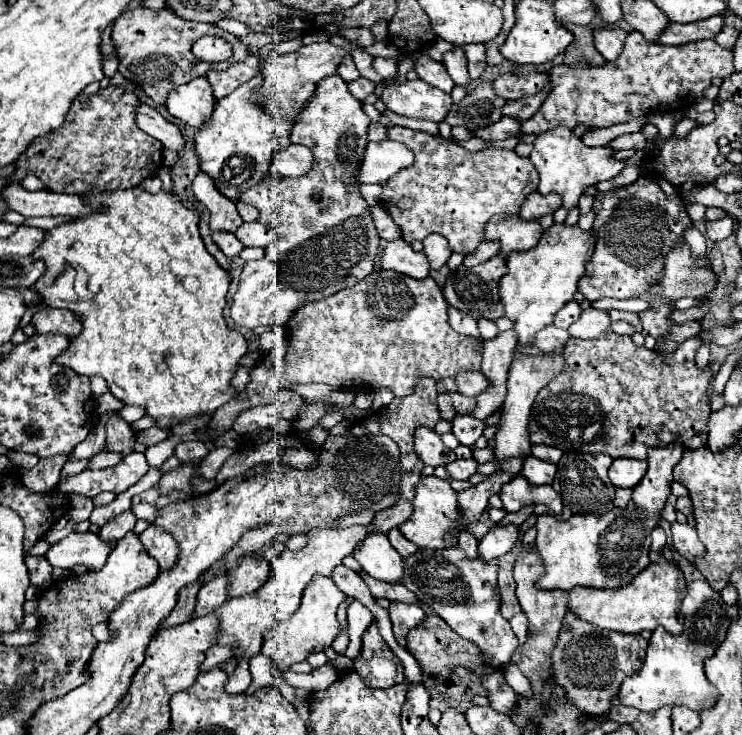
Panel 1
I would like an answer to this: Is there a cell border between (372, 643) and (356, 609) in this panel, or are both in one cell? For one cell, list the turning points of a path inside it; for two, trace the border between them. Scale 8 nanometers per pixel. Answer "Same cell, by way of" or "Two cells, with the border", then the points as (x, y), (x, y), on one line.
Two cells, with the border (354, 661), (359, 657), (360, 654), (362, 648), (363, 634), (368, 630), (368, 627), (370, 627), (371, 624), (374, 624), (376, 622)

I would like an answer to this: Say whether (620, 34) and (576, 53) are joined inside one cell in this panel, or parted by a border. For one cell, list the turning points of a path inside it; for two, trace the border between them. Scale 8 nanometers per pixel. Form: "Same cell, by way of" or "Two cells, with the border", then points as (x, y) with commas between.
Two cells, with the border (593, 29), (594, 47), (596, 47), (598, 53), (602, 55), (602, 57), (607, 62)

